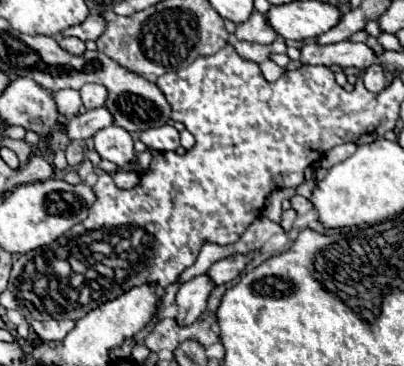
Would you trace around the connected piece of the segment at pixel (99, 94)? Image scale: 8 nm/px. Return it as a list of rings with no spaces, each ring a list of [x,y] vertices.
[[[88,83],[80,89],[80,97],[86,109],[96,109],[102,107],[106,97],[108,97],[108,89],[104,89],[104,85],[96,85],[96,83]]]

